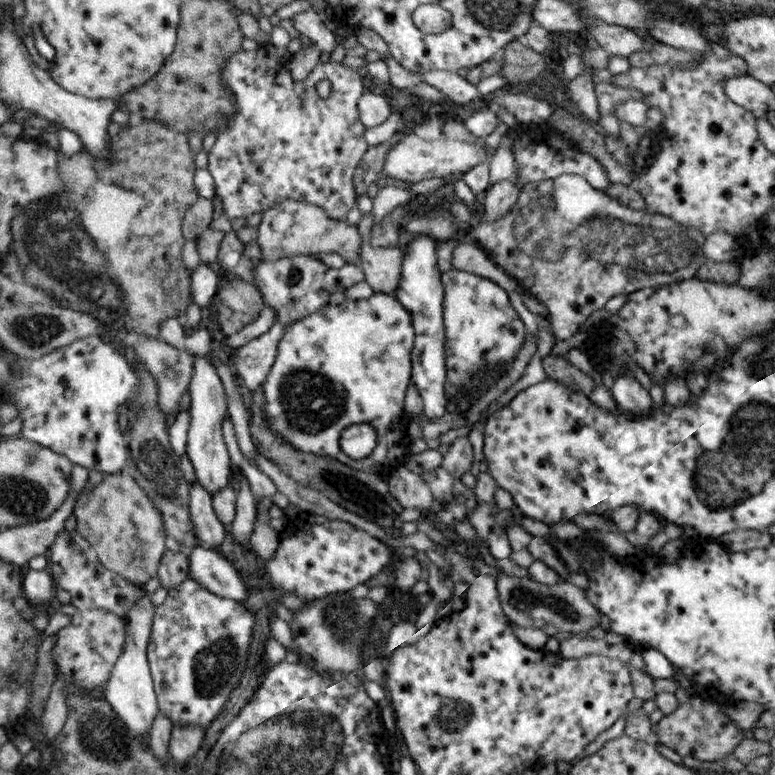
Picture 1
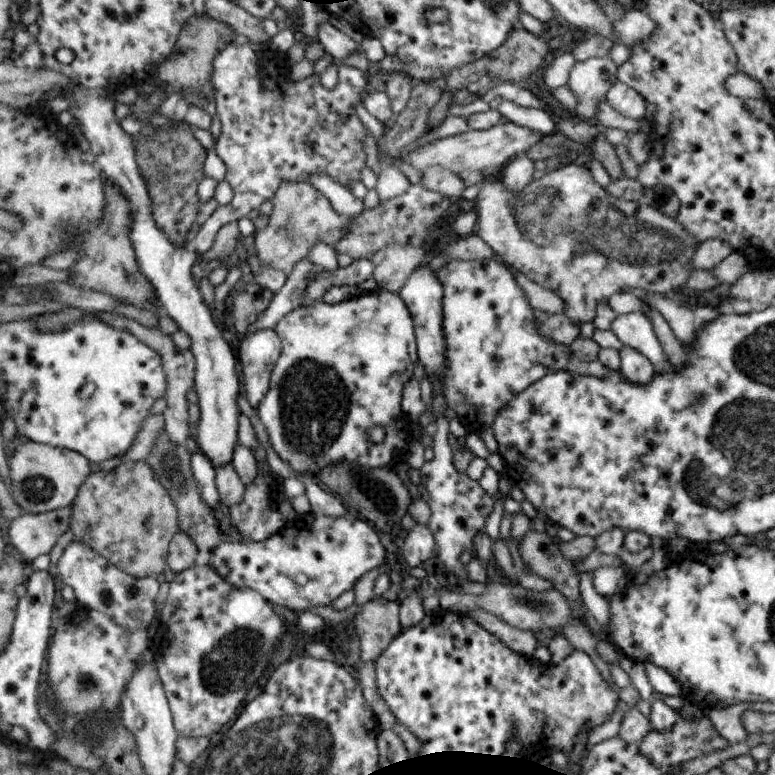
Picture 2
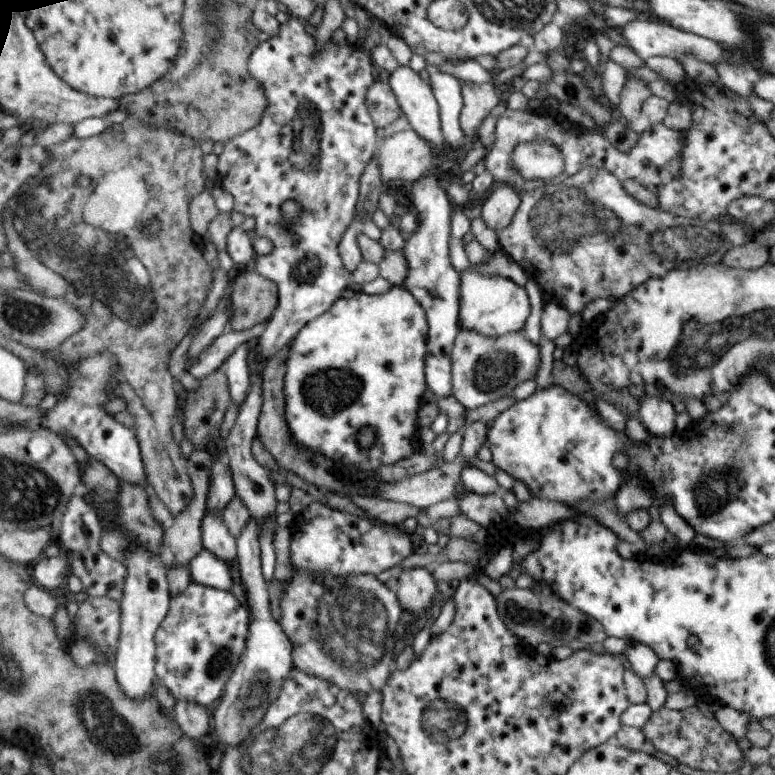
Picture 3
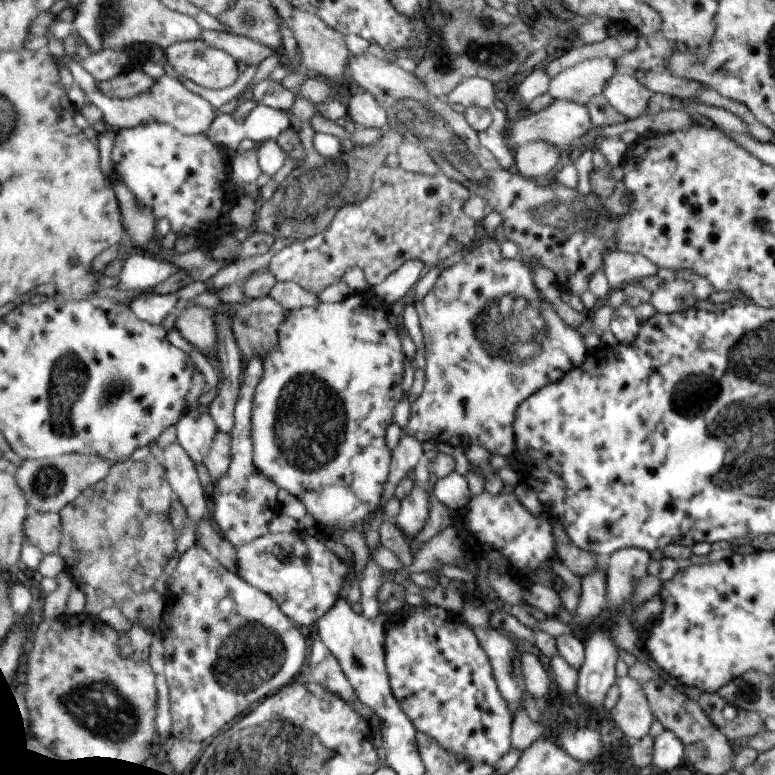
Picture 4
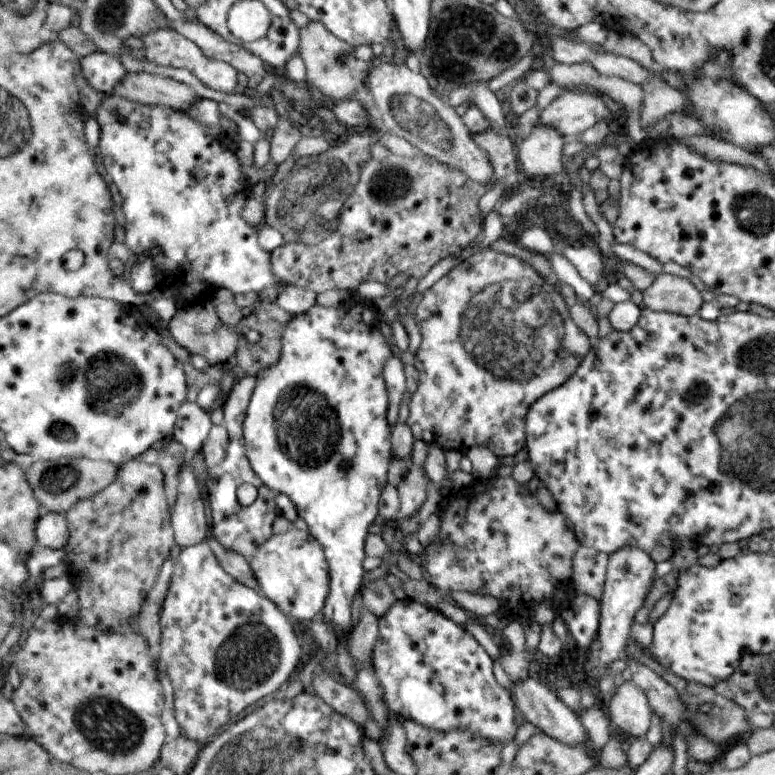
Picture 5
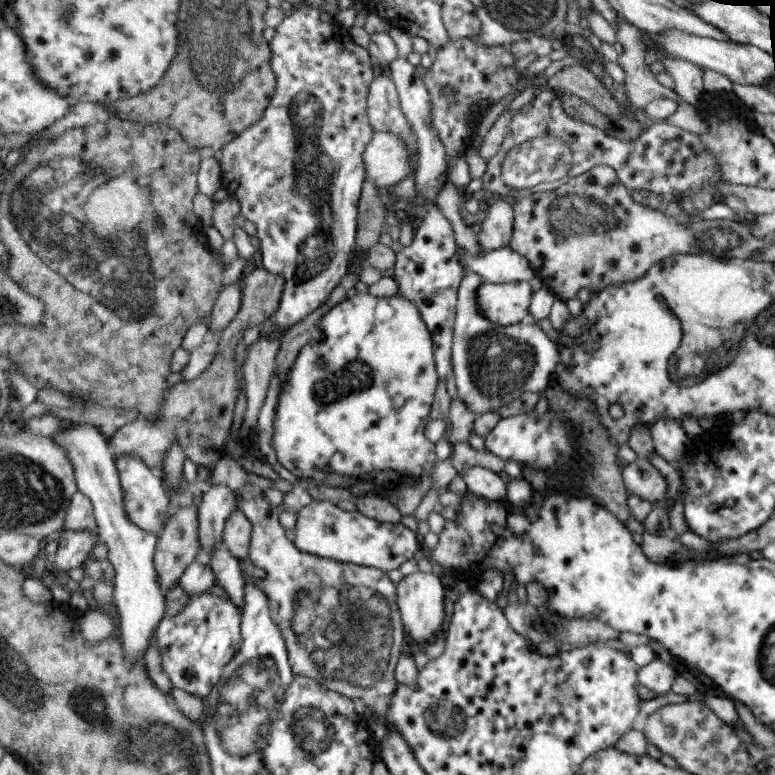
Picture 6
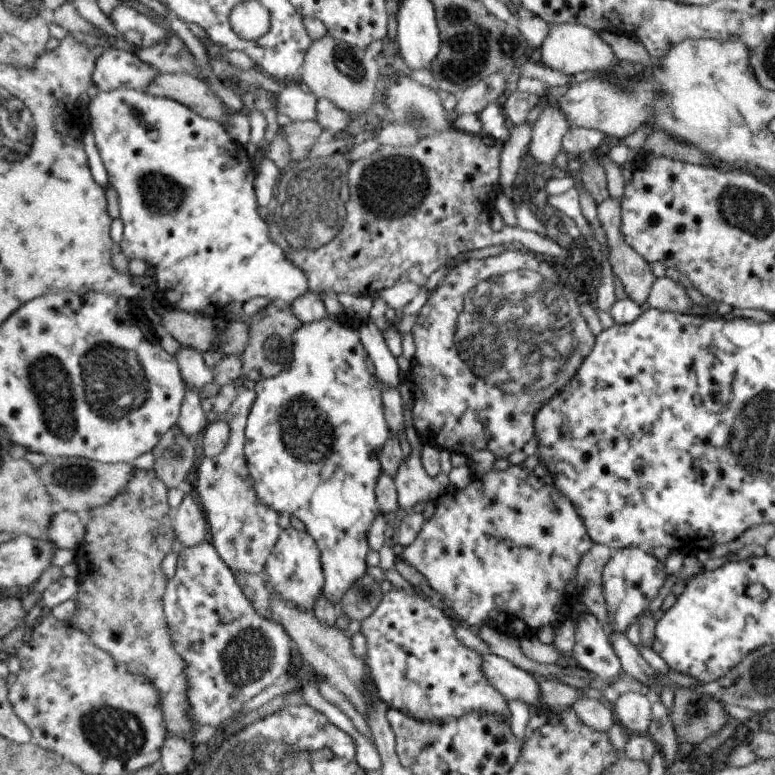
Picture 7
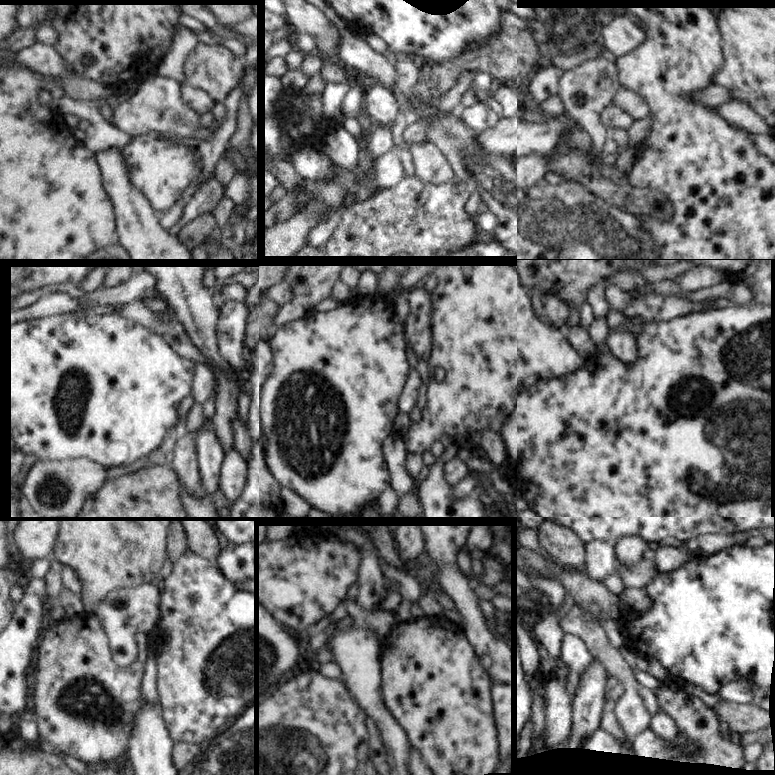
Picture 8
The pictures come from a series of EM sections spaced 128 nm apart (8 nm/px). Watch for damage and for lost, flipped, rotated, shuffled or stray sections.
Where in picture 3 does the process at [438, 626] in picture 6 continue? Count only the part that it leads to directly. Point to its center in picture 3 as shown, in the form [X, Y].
[416, 588]

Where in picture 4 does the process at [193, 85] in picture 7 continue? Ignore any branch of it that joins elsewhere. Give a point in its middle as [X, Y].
[137, 83]

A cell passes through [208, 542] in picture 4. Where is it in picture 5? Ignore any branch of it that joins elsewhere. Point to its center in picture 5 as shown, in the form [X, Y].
[237, 565]

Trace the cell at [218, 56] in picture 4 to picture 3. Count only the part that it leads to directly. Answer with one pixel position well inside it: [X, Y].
[316, 136]

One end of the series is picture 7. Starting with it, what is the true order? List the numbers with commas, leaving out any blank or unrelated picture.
7, 5, 4, 8, 2, 1, 3, 6

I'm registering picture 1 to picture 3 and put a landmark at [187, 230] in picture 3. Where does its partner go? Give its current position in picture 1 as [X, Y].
[179, 235]

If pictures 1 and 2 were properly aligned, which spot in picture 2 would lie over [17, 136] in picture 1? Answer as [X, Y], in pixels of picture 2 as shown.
[25, 131]

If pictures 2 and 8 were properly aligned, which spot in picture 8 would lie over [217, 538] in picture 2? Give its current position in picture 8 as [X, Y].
[212, 542]

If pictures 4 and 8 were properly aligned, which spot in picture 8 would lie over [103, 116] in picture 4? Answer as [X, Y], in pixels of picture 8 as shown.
[101, 120]

